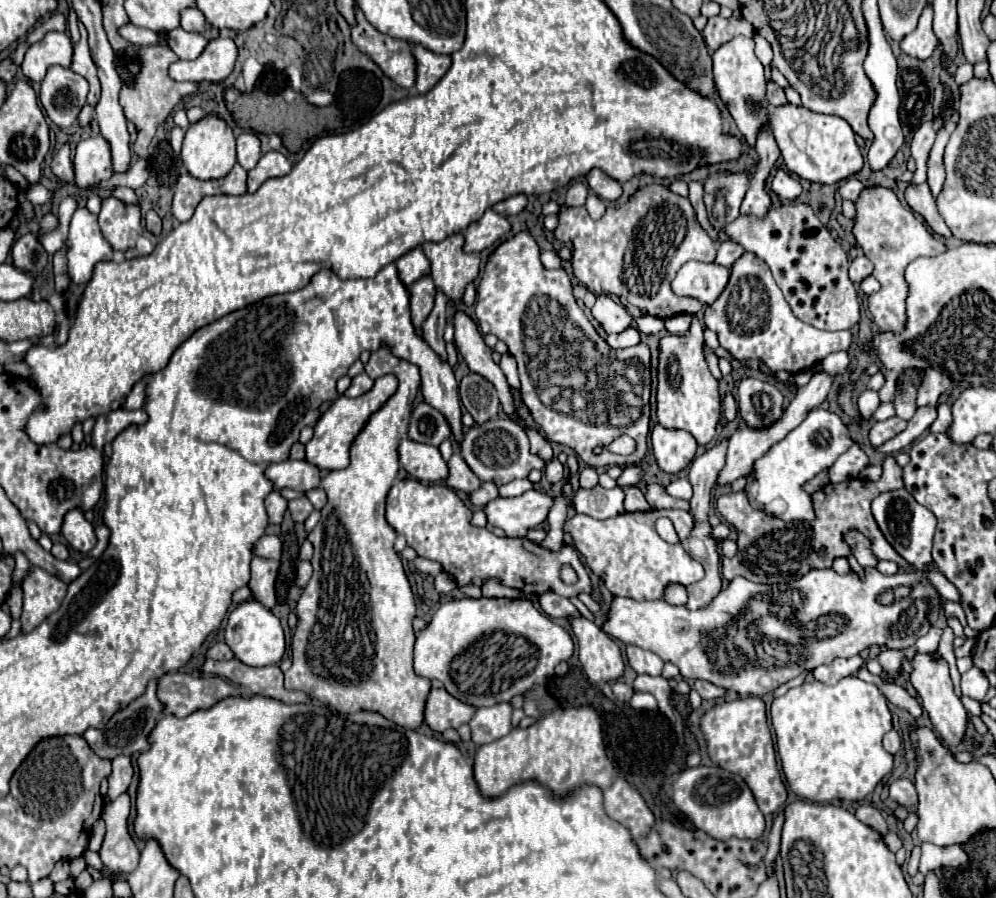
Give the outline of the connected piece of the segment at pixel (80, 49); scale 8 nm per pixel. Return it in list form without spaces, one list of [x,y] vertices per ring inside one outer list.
[[[79,22],[79,32],[81,32],[81,40],[79,44],[75,44],[75,54],[73,54],[73,64],[71,64],[71,70],[81,74],[91,90],[89,90],[89,98],[87,102],[95,108],[97,104],[97,98],[101,96],[101,86],[99,86],[99,78],[97,78],[97,70],[95,70],[95,64],[91,60],[91,54],[89,54],[89,48],[87,48],[87,30],[85,26]]]

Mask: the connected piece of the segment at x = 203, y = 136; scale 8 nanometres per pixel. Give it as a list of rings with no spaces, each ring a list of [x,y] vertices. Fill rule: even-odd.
[[[207,116],[197,124],[191,124],[191,128],[185,132],[183,140],[183,150],[181,150],[181,160],[183,166],[189,170],[191,176],[199,180],[213,180],[213,178],[225,178],[233,164],[237,162],[235,158],[235,134],[233,130],[217,116]]]

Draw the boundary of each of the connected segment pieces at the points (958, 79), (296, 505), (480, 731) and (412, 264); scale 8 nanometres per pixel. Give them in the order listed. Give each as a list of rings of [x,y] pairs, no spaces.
[[[965,62],[963,66],[957,68],[957,74],[955,74],[955,84],[957,84],[957,86],[969,82],[971,78],[973,78],[973,66],[971,66],[969,62]]]
[[[297,498],[297,500],[289,502],[289,512],[295,522],[305,522],[307,516],[311,514],[311,510],[313,510],[313,506],[307,498]]]
[[[497,704],[491,708],[479,708],[471,718],[471,736],[475,744],[489,744],[511,732],[511,704]]]
[[[421,246],[413,248],[397,260],[397,270],[405,286],[411,286],[419,278],[429,276],[429,258],[425,258],[425,252],[421,250]]]

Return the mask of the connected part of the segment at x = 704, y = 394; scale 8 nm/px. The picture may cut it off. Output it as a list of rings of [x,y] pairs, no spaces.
[[[689,330],[685,336],[667,334],[661,340],[659,354],[659,388],[657,388],[657,418],[669,430],[689,432],[699,446],[707,446],[715,436],[721,418],[719,382],[707,368],[703,354],[703,330]]]

